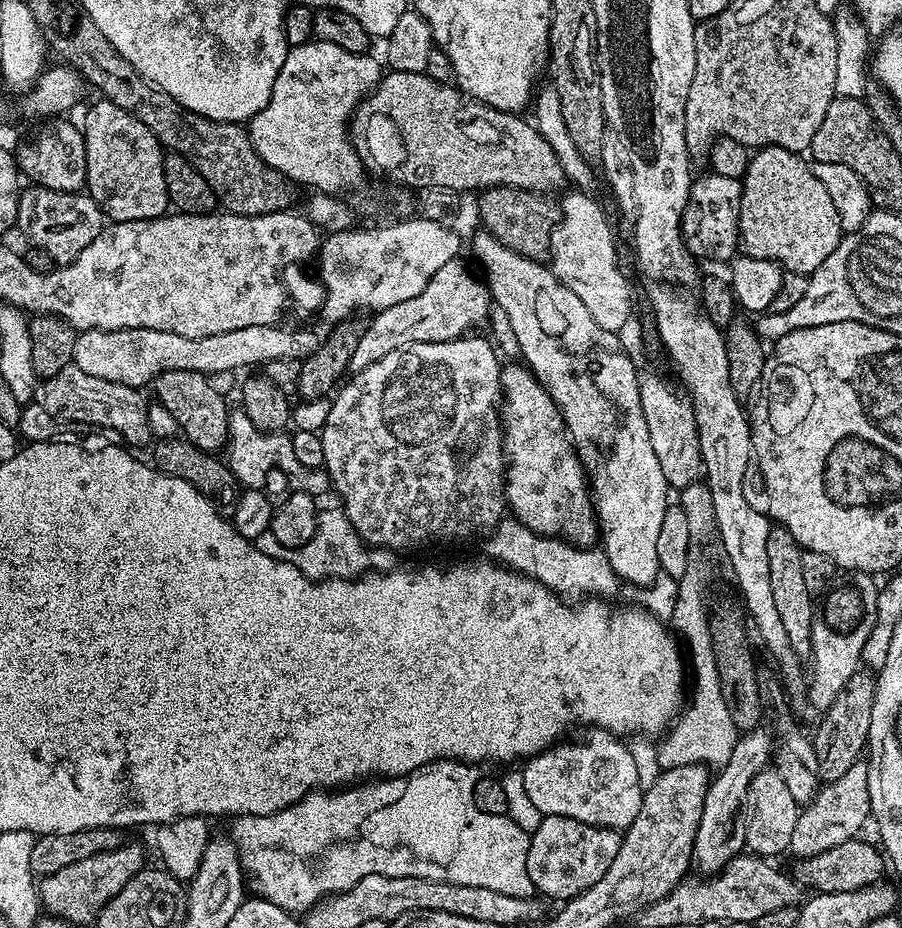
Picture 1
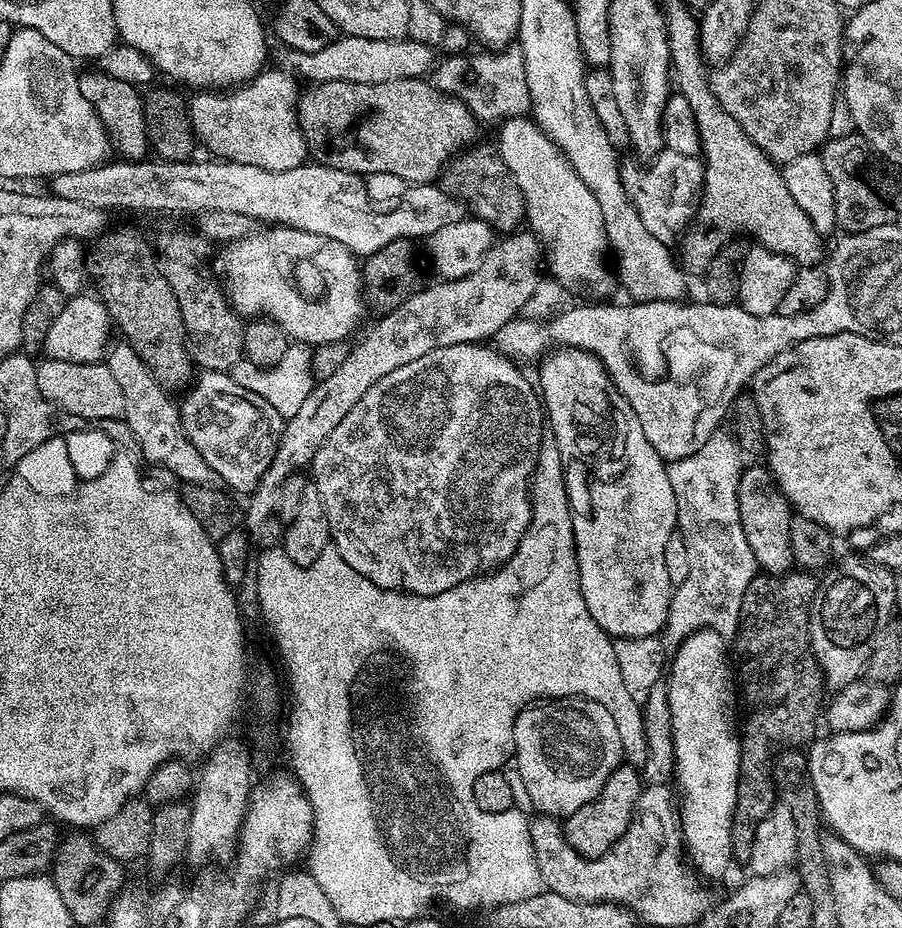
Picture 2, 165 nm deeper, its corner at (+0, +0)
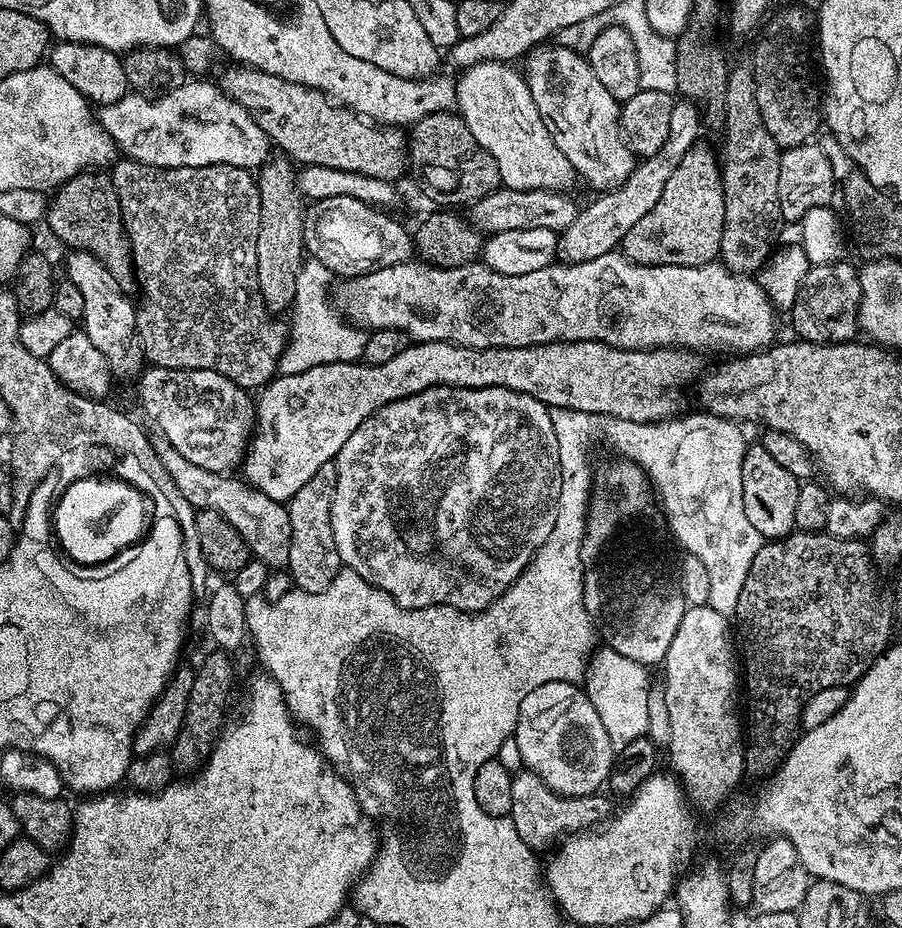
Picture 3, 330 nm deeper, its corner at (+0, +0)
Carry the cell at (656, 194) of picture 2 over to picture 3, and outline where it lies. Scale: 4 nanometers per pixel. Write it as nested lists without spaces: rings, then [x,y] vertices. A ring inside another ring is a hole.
[[[541,46],[527,57],[526,63],[522,75],[530,86],[534,106],[538,106],[550,138],[554,138],[554,146],[566,154],[577,177],[592,188],[600,188],[596,190],[611,190],[624,184],[635,171],[638,157],[622,135],[622,104],[598,82],[587,59],[572,49]]]

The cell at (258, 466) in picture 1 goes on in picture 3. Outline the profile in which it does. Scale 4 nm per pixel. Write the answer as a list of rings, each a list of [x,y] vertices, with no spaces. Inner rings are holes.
[[[148,366],[141,371],[138,383],[140,383],[140,404],[144,407],[145,414],[156,423],[156,428],[160,431],[157,433],[163,439],[168,440],[170,446],[174,446],[174,450],[178,450],[178,454],[182,454],[182,458],[194,462],[194,466],[202,466],[202,470],[210,470],[217,474],[228,474],[233,471],[231,468],[239,469],[241,467],[256,427],[256,405],[253,397],[248,397],[251,396],[249,389],[239,388],[234,382],[230,382],[230,378],[226,378],[214,370],[194,370],[193,368],[157,368],[155,366]]]

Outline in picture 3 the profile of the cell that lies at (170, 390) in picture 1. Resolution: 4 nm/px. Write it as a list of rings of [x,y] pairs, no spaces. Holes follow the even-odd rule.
[[[93,170],[91,172],[80,172],[74,178],[70,178],[65,184],[60,185],[51,193],[46,217],[46,224],[52,227],[52,232],[67,247],[72,250],[89,252],[94,254],[106,266],[106,270],[123,274],[131,273],[132,247],[128,241],[128,235],[124,229],[122,218],[122,206],[118,198],[118,190],[114,186],[111,175],[104,170]]]

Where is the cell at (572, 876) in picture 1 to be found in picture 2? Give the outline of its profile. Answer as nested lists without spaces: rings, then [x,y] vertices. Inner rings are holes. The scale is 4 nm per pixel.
[[[621,763],[619,768],[612,771],[612,777],[608,779],[600,795],[586,806],[582,806],[582,810],[574,810],[574,814],[570,814],[563,821],[564,837],[578,855],[589,858],[605,856],[626,834],[640,802],[642,783],[640,784],[639,774],[640,772],[629,763]]]

